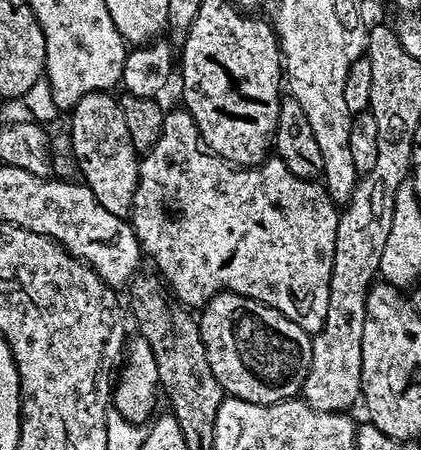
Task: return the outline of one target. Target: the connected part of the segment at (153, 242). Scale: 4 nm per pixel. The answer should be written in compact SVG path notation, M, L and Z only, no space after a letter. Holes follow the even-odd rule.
M183 107L169 108L165 112L158 141L154 143L154 147L149 153L140 157L140 174L138 175L138 187L134 191L130 224L133 231L136 232L136 238L140 240L141 250L148 252L149 249L152 252L152 257L156 260L157 267L160 268L158 270L159 276L170 286L171 296L177 302L180 300L185 301L188 305L202 307L215 293L221 291L237 293L276 309L282 315L286 315L286 319L298 323L298 327L302 327L302 331L306 331L310 335L320 333L326 323L326 315L328 314L330 271L334 263L334 247L336 246L336 232L338 231L339 222L338 206L323 184L316 181L307 181L298 175L294 175L290 171L290 167L286 167L286 163L282 163L278 159L265 159L259 165L251 167L229 165L228 162L223 161L218 154L213 153L208 148L194 123L194 119ZM160 197L168 198L164 202L160 202Z

